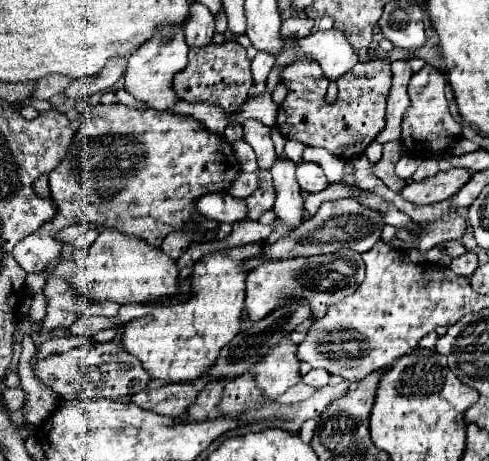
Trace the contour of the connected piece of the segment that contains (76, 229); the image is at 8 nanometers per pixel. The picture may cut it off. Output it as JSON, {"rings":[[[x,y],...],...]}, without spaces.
{"rings":[[[75,224],[65,227],[59,232],[61,236],[61,244],[69,244],[69,242],[75,242],[81,234],[86,233],[93,224]]]}

